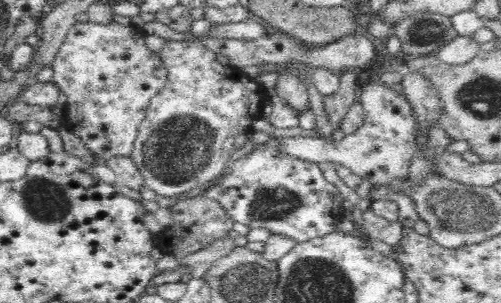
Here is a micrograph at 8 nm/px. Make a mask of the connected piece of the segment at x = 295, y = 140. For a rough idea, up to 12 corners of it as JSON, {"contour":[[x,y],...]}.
{"contour":[[367,83],[363,125],[340,140],[279,137],[279,152],[331,161],[375,184],[409,173],[415,116]]}

